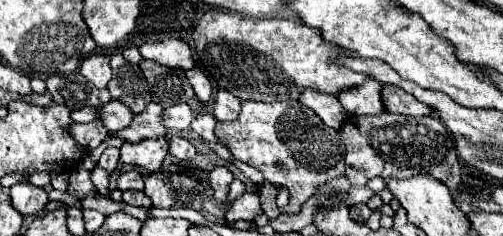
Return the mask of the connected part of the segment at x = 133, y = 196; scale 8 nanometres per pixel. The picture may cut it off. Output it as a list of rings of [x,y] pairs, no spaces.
[[[124,191],[122,201],[128,205],[134,205],[134,207],[150,207],[152,205],[150,199],[146,197],[146,193],[142,193],[142,191]]]

